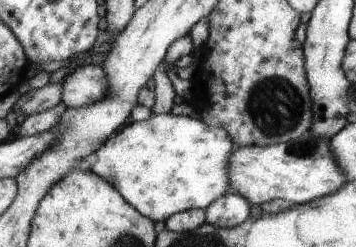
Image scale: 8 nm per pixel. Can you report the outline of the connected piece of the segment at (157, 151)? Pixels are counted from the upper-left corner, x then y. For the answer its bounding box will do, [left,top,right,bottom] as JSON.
[91,114,237,223]

